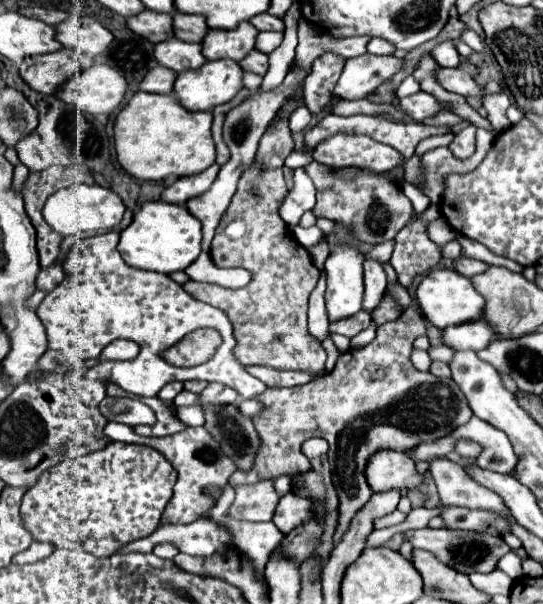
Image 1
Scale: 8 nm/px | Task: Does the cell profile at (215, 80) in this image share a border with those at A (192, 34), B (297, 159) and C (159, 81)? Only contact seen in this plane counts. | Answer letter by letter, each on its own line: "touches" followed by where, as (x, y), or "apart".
A: apart
B: apart
C: touches (173, 83)

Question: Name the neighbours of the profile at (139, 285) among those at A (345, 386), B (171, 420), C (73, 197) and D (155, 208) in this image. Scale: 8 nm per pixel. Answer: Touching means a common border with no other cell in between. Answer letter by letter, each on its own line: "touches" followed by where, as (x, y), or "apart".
A: touches (261, 394)
B: touches (148, 396)
C: touches (97, 232)
D: touches (132, 265)

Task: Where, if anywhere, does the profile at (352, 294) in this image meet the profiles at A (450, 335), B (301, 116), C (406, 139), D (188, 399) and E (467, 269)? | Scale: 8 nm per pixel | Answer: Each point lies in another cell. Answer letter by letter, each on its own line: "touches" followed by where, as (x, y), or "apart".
A: apart
B: apart
C: apart
D: apart
E: apart

